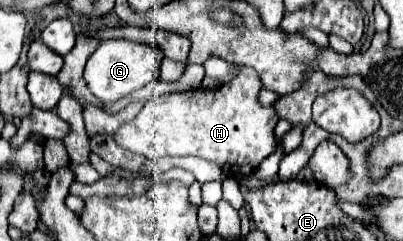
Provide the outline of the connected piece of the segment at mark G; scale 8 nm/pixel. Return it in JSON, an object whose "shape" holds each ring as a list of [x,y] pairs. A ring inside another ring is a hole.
{"shape":[[[124,38],[102,40],[100,46],[96,48],[96,52],[86,62],[84,80],[88,84],[88,90],[98,100],[102,100],[104,104],[116,102],[116,100],[124,98],[124,96],[128,96],[130,92],[144,88],[148,82],[158,80],[162,58],[164,58],[164,54],[156,46],[130,42],[130,40],[124,40]]]}

